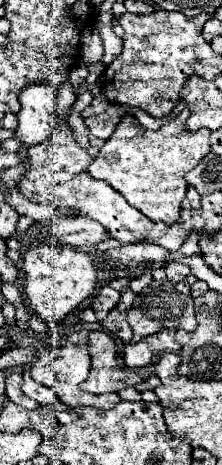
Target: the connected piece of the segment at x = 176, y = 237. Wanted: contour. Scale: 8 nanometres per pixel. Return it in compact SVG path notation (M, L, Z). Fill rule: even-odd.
M52 132L50 142L44 142L46 150L40 152L40 148L34 148L34 154L28 158L28 174L20 180L20 192L36 204L48 204L54 208L70 208L78 216L86 216L92 220L98 220L108 234L118 240L120 244L148 240L152 244L160 244L166 250L174 252L180 248L180 244L188 236L188 228L184 222L176 222L172 226L162 222L152 222L144 214L140 214L136 208L132 208L122 194L118 194L110 184L96 180L88 174L88 166L92 164L92 156L78 146L74 138L66 138L64 134Z

